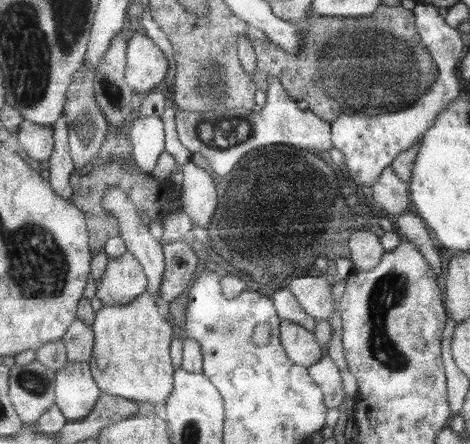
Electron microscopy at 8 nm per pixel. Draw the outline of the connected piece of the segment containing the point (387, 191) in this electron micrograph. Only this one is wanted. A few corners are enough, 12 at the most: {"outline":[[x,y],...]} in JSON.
{"outline":[[388,166],[370,186],[391,219],[412,209],[409,181]]}

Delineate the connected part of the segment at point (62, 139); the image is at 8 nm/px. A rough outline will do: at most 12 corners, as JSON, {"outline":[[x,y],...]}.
{"outline":[[66,114],[54,126],[56,153],[51,183],[72,202],[71,177],[78,168],[71,152]]}

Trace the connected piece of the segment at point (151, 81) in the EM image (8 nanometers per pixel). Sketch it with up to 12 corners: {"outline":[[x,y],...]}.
{"outline":[[144,32],[129,41],[126,80],[138,96],[165,86],[170,62]]}

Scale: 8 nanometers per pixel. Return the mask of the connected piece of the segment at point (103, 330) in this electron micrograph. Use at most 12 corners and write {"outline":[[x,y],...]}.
{"outline":[[155,295],[98,311],[104,393],[167,403],[175,322]]}

